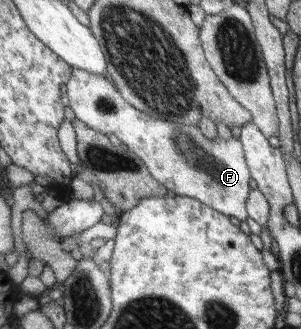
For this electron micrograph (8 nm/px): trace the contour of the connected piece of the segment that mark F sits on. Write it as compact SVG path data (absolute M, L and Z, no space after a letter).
M73 69L72 79L67 85L67 96L69 107L82 122L85 122L94 130L99 130L102 134L114 134L123 144L144 159L146 166L151 171L151 175L164 186L170 193L178 196L188 196L195 198L214 210L222 214L234 216L240 222L248 220L249 214L246 212L246 200L250 196L250 182L252 175L250 166L243 147L243 142L237 136L237 132L230 140L215 138L210 140L201 131L199 126L176 126L173 122L166 122L164 119L152 118L137 108L134 108L127 99L119 92L115 84L105 78L82 69Z

